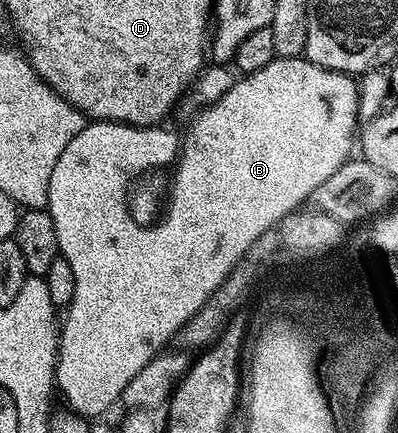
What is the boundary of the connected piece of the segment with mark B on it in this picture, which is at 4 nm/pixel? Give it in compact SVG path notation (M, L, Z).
M304 56L296 58L280 58L275 57L273 62L268 63L264 68L260 68L256 72L239 77L235 81L234 86L228 88L222 96L215 98L214 102L205 107L201 111L202 114L190 127L186 130L186 135L182 138L182 147L178 150L178 138L170 130L162 130L161 125L157 126L131 126L125 122L108 122L105 120L94 120L87 124L76 136L72 136L72 141L68 144L68 148L64 148L64 152L60 152L60 160L56 160L56 168L52 168L52 180L48 180L48 204L45 209L49 210L52 216L52 224L56 224L56 240L58 241L58 252L61 258L68 260L68 264L72 264L72 276L76 276L76 292L72 296L69 306L65 307L63 317L60 322L60 337L58 340L58 367L54 373L54 381L56 390L59 395L66 397L66 402L71 411L79 416L91 416L90 414L102 414L118 397L125 395L130 388L130 382L138 375L142 369L150 363L151 360L158 357L167 349L166 341L170 337L177 335L181 331L183 324L188 320L192 320L192 316L196 316L196 312L208 300L208 296L212 296L212 292L216 292L216 288L220 288L220 284L224 284L224 280L232 272L232 268L236 268L238 261L245 256L248 248L253 242L259 238L269 235L270 230L279 225L283 218L295 213L303 205L302 201L313 199L316 188L320 188L320 184L324 184L324 180L328 180L328 176L332 176L332 172L336 172L336 168L340 168L351 157L352 151L356 146L356 127L359 125L358 116L358 88L359 83L355 81L351 75L341 74L335 70L325 70L316 64L312 64Z

